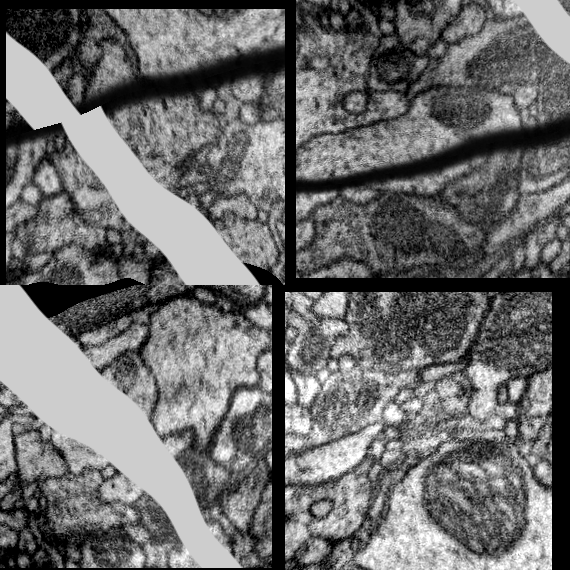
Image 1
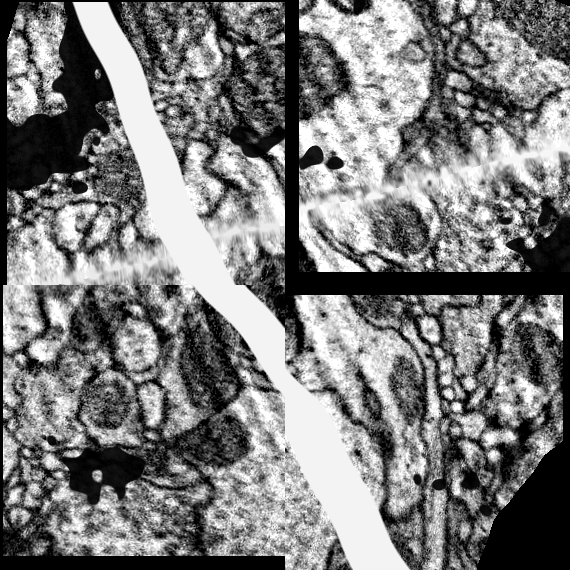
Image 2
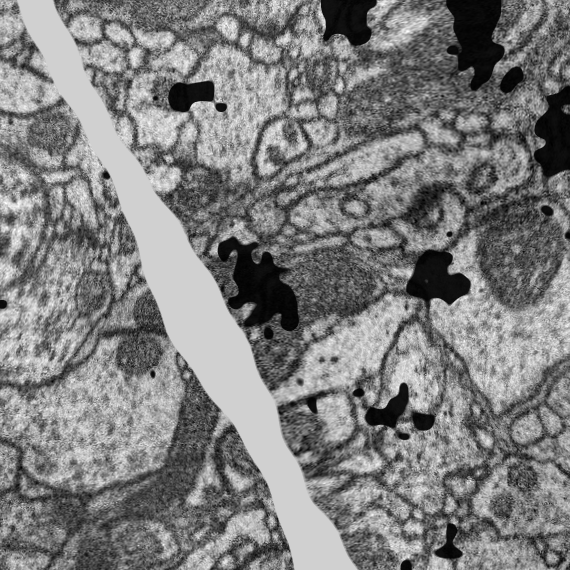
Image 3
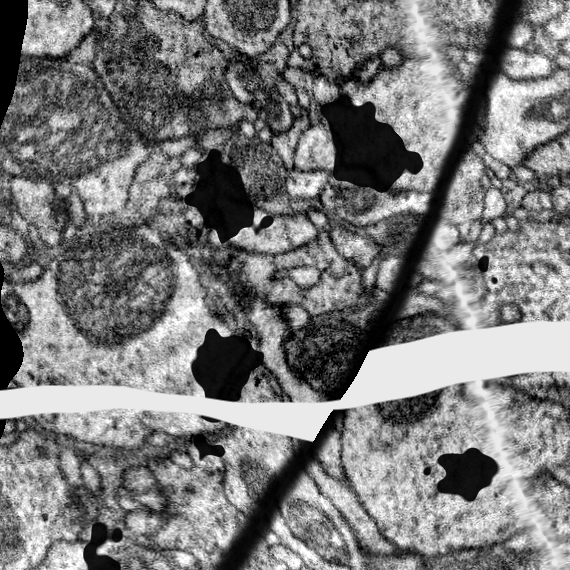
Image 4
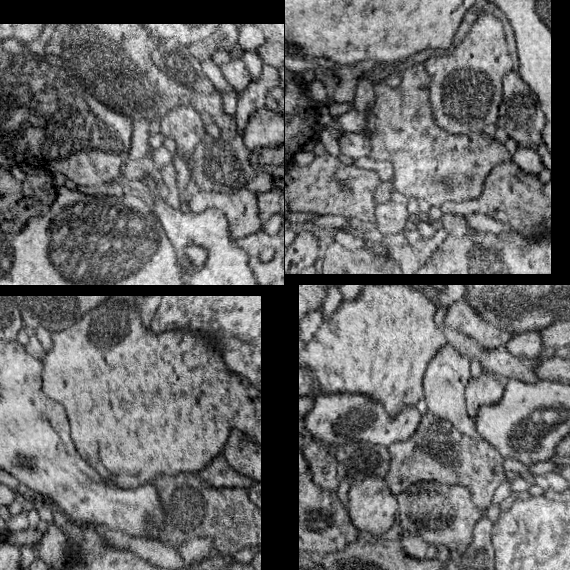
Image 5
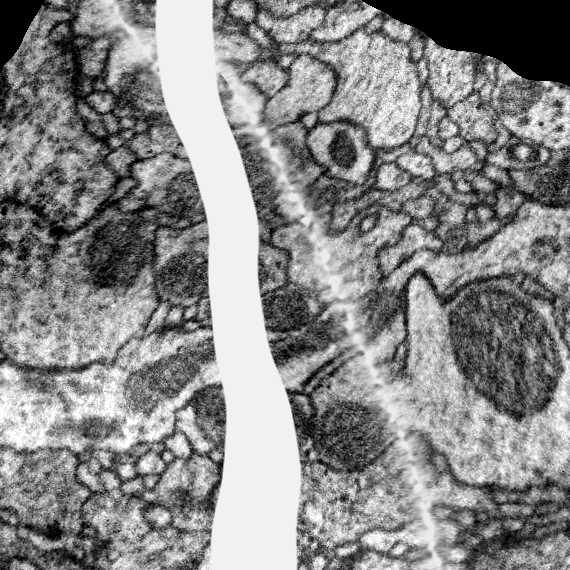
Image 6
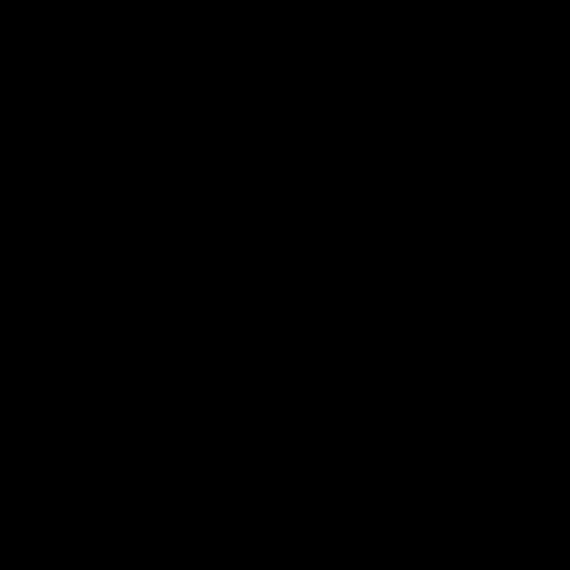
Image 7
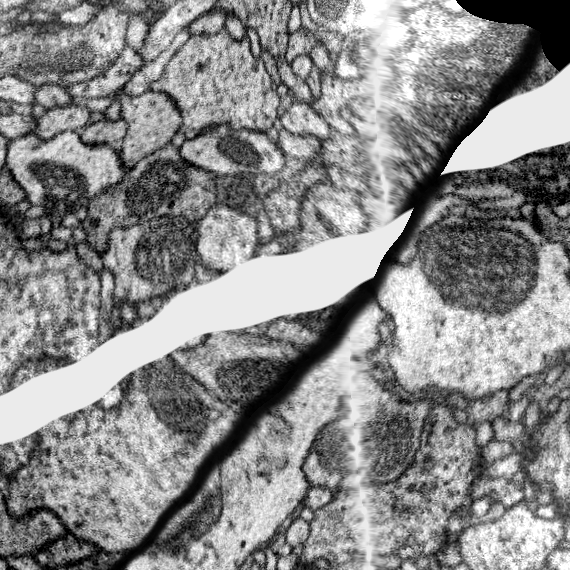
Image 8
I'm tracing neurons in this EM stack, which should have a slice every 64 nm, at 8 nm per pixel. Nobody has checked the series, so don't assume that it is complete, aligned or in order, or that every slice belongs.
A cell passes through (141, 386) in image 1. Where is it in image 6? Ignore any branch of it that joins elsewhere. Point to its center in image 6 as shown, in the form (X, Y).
(311, 86)

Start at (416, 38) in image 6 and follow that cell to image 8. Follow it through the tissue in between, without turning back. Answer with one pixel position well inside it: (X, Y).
(235, 29)

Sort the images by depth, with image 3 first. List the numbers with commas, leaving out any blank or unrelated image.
3, 1, 4, 2, 5, 8, 6

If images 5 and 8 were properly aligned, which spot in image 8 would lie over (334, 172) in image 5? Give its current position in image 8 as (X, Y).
(510, 529)

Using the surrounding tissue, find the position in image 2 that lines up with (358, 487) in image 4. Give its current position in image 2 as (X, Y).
(349, 411)

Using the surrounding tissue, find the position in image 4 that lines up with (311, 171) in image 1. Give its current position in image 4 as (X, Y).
(560, 451)

